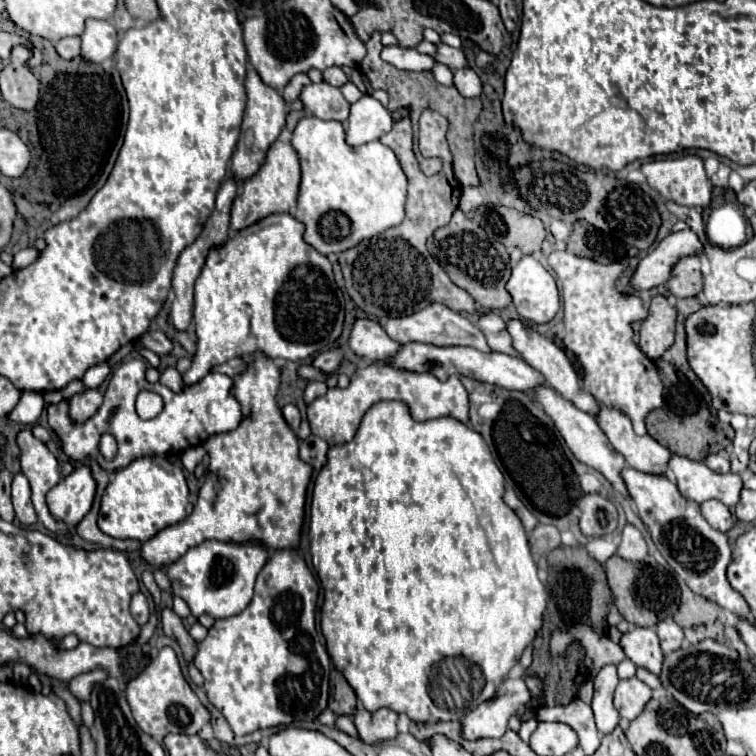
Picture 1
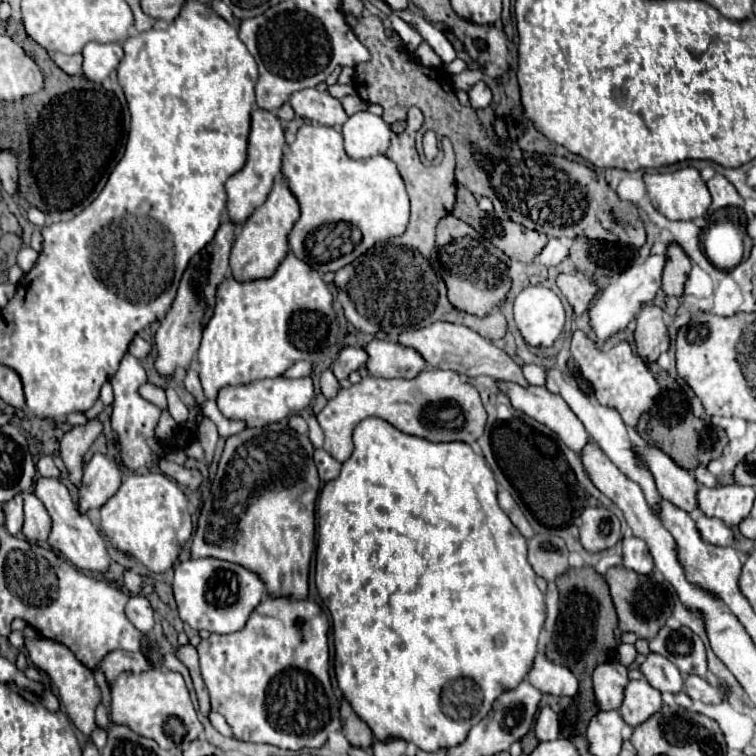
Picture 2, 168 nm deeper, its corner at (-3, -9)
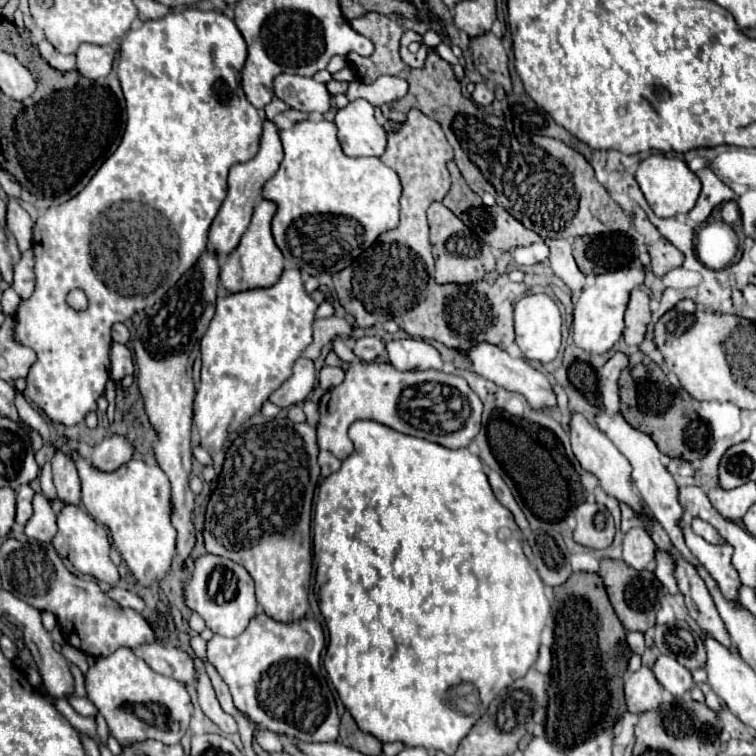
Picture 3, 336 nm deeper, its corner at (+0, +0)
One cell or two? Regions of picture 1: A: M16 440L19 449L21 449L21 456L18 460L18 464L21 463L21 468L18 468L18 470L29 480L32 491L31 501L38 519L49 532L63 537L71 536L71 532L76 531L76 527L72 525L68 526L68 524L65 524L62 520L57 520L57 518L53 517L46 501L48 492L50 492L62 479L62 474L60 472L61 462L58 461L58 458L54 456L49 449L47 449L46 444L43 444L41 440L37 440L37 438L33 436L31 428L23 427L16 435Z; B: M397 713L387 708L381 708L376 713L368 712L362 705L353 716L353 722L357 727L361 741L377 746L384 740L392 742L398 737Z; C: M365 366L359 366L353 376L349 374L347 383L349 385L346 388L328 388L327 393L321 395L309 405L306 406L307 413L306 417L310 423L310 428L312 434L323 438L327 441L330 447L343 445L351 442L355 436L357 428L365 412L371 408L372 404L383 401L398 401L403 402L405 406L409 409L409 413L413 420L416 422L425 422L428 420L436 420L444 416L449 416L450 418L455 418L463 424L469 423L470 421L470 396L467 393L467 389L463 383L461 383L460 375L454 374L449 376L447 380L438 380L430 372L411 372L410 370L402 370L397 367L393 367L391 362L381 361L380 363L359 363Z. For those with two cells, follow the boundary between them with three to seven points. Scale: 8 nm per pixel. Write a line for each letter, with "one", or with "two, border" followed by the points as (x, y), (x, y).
A: one
B: one
C: one

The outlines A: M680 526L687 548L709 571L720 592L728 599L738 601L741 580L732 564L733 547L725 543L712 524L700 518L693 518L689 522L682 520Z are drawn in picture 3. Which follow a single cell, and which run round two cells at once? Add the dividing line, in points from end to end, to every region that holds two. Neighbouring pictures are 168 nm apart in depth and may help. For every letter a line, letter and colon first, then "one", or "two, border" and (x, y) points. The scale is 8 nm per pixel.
A: two, border (689, 522), (690, 529), (710, 543), (725, 543)

